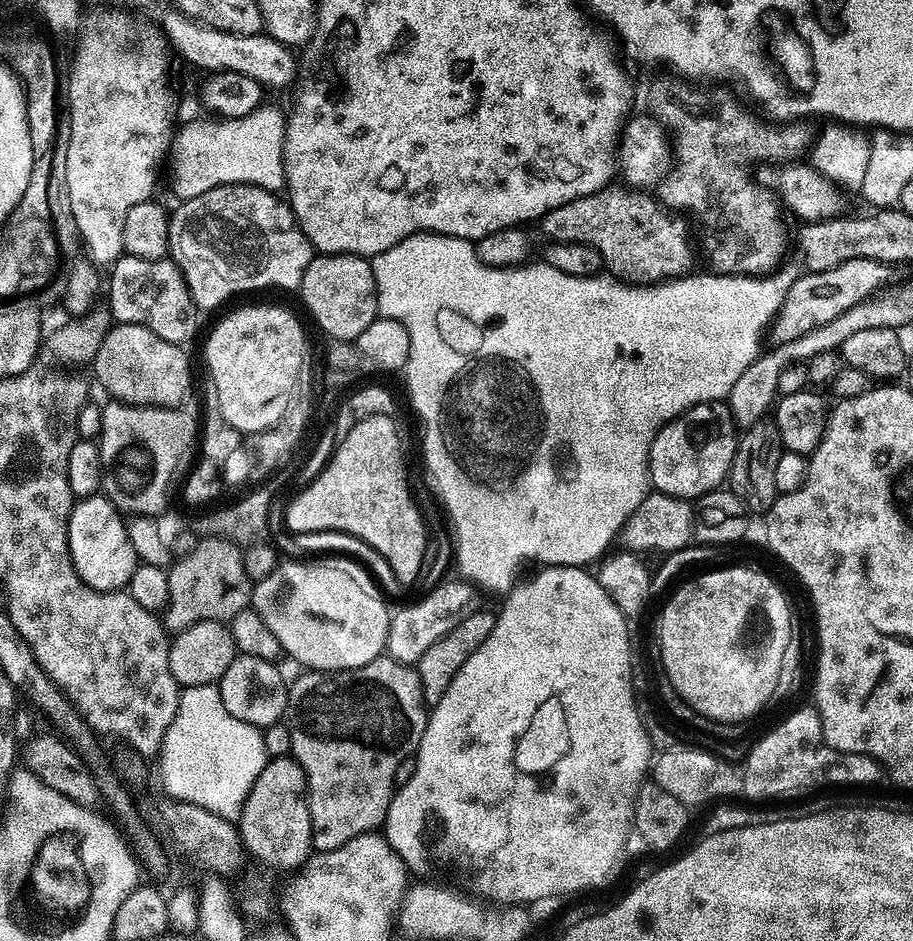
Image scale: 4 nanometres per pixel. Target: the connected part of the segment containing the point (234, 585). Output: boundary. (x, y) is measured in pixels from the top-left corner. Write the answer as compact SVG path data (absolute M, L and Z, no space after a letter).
M200 538L195 542L197 544L176 565L173 563L167 569L169 594L162 608L162 623L172 634L198 622L231 622L234 614L249 607L252 599L253 585L244 569L243 551L229 540Z

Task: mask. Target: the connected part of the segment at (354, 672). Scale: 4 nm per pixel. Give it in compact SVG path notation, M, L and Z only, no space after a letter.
M381 654L377 660L366 662L366 666L358 666L346 672L329 674L319 670L308 670L303 674L305 676L300 676L293 684L291 681L287 685L287 704L284 716L292 739L290 756L300 764L305 774L309 816L312 819L312 847L316 852L329 852L346 842L350 842L350 838L358 838L367 832L376 832L383 825L384 819L388 817L388 804L392 800L394 789L397 787L395 771L398 769L398 762L402 762L402 758L413 755L416 747L420 745L420 739L426 730L429 709L424 703L422 682L415 667L393 660L387 654Z

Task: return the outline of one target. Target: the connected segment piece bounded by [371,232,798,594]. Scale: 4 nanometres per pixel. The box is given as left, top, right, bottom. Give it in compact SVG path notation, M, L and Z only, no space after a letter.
M418 232L408 236L390 246L390 250L371 257L371 262L379 315L402 322L402 326L406 326L406 334L410 334L410 358L408 365L402 369L402 377L412 395L412 408L424 423L422 436L428 439L426 454L430 466L426 476L431 491L448 511L447 523L454 537L454 568L461 572L457 573L469 585L499 594L507 594L516 587L524 564L578 568L588 566L591 560L599 561L613 547L612 539L623 533L624 525L650 495L650 446L662 426L695 404L714 404L728 397L730 390L734 390L734 382L738 382L738 378L742 378L742 374L746 374L748 367L760 357L765 347L764 334L766 338L788 291L798 279L798 272L794 269L780 266L771 274L689 274L659 284L639 286L626 284L608 274L562 274L562 270L547 262L487 268L478 258L473 241L440 236L437 232Z

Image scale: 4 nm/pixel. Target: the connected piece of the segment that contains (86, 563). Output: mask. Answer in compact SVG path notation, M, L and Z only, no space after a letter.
M104 494L86 496L73 503L72 512L68 515L68 553L74 570L80 575L82 582L86 582L86 586L99 592L119 592L127 589L138 565L134 546L130 546L125 517L121 509Z

